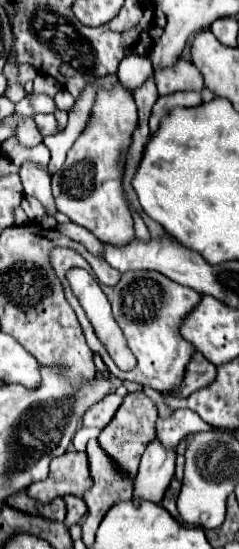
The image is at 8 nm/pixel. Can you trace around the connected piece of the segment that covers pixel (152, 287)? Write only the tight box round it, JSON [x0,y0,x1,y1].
[52,248,202,394]

